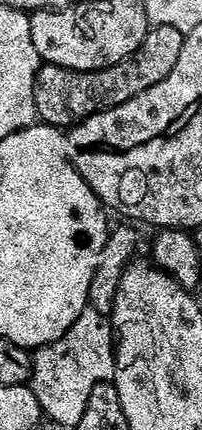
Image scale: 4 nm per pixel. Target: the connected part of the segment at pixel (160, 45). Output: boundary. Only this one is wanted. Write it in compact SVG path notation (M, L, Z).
M153 26L149 29L142 48L138 48L138 52L131 54L122 64L111 66L105 70L78 72L67 70L61 66L41 65L36 77L35 92L36 113L39 121L46 126L71 128L80 125L87 118L92 118L107 110L113 110L130 100L134 100L134 96L142 96L142 92L150 92L150 88L154 88L154 84L162 84L162 80L166 80L170 76L170 72L174 72L174 68L178 68L178 60L182 60L185 37L176 28Z

